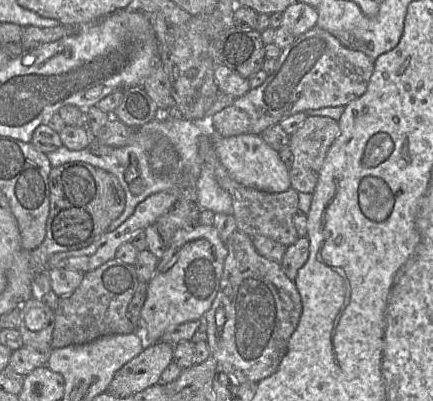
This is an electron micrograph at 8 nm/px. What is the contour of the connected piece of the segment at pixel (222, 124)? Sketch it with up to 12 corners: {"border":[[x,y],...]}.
{"border":[[317,26],[274,72],[212,117],[261,135],[298,112],[364,94],[374,61]]}

